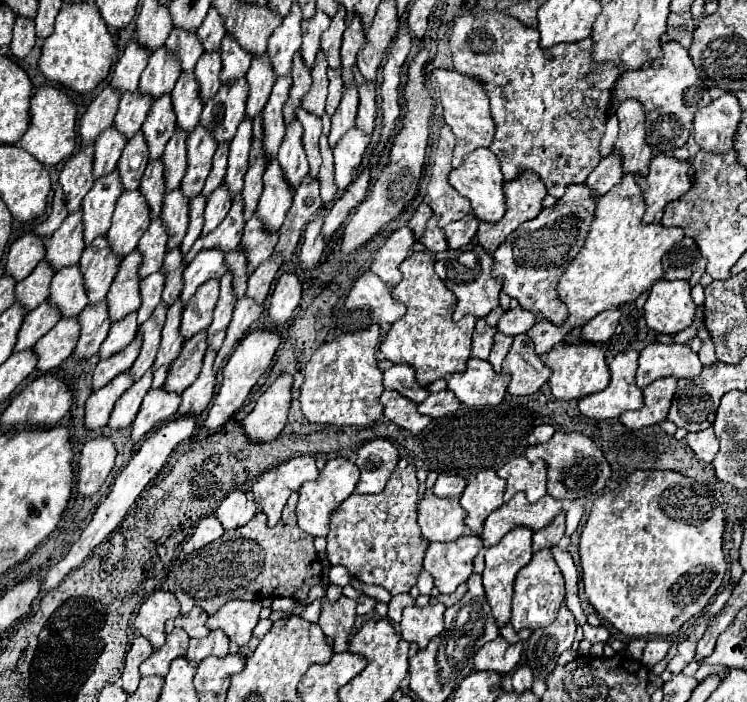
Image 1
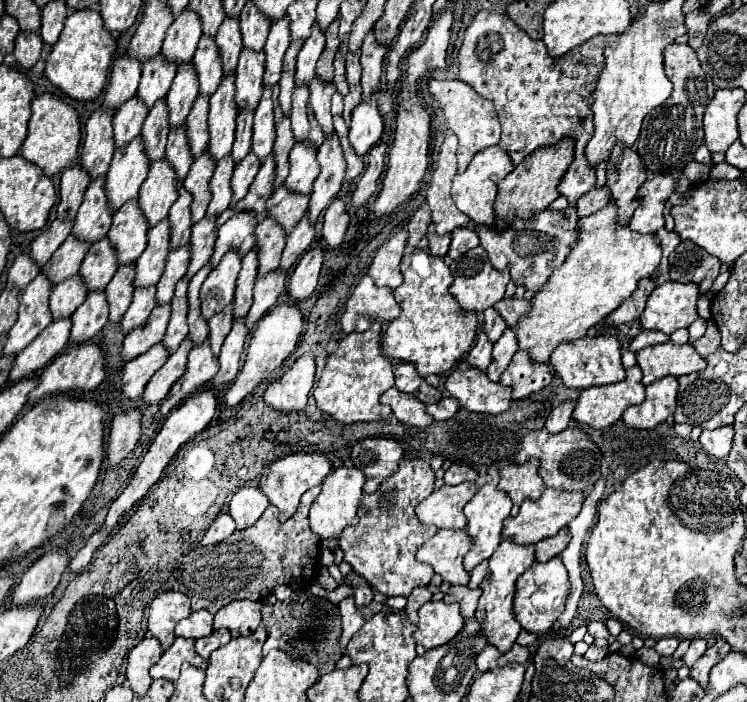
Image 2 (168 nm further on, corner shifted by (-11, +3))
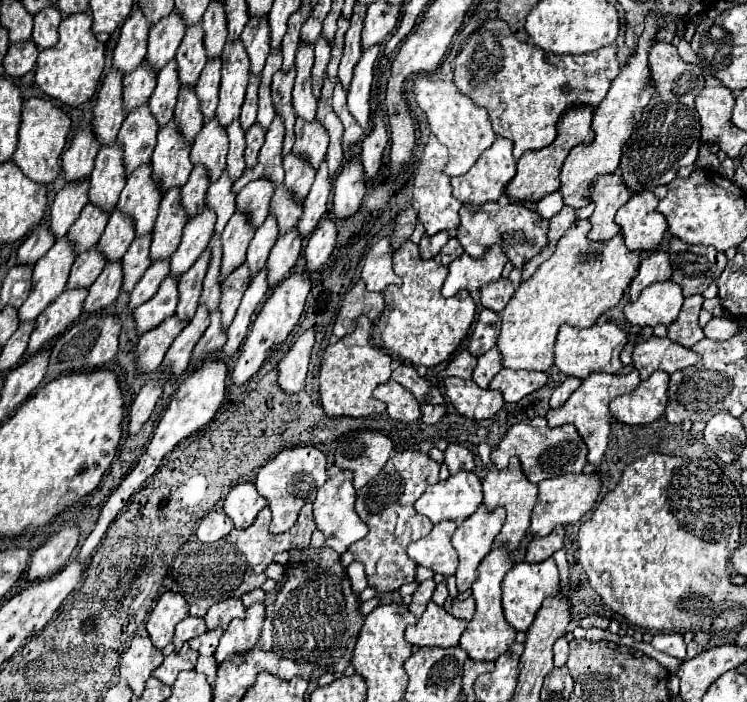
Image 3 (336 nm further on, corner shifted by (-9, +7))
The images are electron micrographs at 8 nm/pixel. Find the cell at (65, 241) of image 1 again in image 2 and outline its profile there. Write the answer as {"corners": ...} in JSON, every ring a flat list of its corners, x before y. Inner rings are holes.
{"corners":[[96,177,84,193,84,201,74,219,72,235,94,243,108,233,110,225,112,209,108,209,108,197,104,197,104,177]]}

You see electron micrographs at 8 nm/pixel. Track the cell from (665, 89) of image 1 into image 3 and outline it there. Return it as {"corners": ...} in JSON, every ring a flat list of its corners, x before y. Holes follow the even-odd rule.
{"corners":[[664,41,654,45,648,61,656,83,656,93,644,107,640,121,634,125,634,135,626,145,618,167,622,179,634,193,638,189,668,185,680,167,688,167,696,161,700,147,700,121,694,101,706,85,702,67,682,61,676,47]]}

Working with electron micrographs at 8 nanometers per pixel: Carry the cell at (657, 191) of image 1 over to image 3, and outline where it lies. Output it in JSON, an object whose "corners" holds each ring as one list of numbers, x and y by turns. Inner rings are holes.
{"corners":[[644,189,630,197,630,201,618,209,616,221,622,227,626,247,630,251,654,249,668,227,666,217,656,211,658,197]]}

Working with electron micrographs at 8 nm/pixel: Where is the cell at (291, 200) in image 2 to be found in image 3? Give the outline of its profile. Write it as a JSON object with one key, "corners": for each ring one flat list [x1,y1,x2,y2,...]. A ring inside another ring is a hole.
{"corners":[[290,153,290,157,284,157,284,171,286,171,286,179,284,179,286,191,296,201,302,201,306,197,306,193,310,191,310,185,314,183,316,171,310,167,308,161,304,161,292,153]]}

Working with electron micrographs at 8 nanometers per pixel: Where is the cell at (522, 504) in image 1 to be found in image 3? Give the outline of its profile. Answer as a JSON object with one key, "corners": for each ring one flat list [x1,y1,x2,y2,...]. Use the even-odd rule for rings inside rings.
{"corners":[[568,473,562,477,546,479,544,485,538,485,538,487,540,487,540,499,532,511,532,525,530,525,532,537,542,537,542,535,548,535,558,525,568,525,568,523,580,521,594,507,598,493,600,493,598,477,584,475,584,473,580,473,580,475]]}

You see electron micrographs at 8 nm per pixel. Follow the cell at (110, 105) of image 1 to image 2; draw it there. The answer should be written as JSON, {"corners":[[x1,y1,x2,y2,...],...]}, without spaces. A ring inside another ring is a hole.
{"corners":[[128,53,114,59,110,81,106,87,106,97,104,97,106,107,118,109,124,101,136,95,138,81,140,81,140,69,142,69,140,61,130,57]]}

